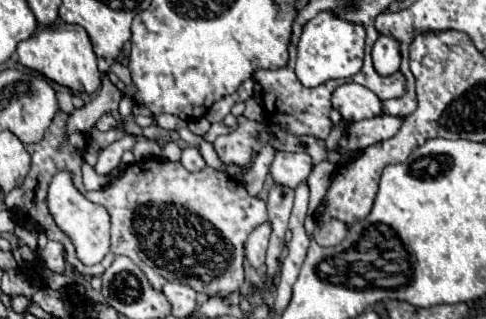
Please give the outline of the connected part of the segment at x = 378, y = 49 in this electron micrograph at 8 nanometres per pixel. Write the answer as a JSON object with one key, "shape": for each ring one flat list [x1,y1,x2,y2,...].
{"shape":[[381,35,373,47,373,67,379,75,387,77,399,71,401,55,399,55,399,43,393,37]]}

